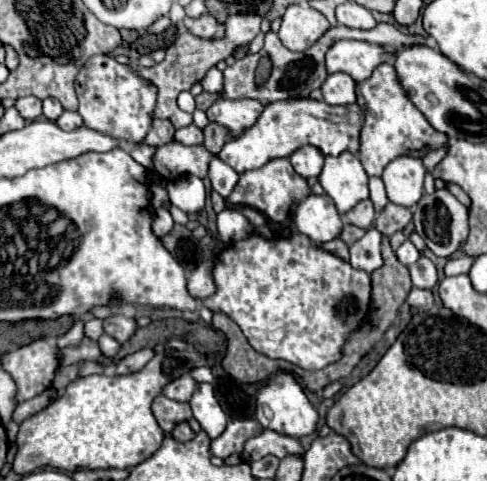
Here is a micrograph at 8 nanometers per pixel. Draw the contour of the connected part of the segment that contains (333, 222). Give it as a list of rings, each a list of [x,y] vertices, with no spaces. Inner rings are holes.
[[[309,195],[297,203],[293,223],[299,233],[307,235],[313,243],[335,239],[343,229],[343,219],[335,209],[329,195]]]

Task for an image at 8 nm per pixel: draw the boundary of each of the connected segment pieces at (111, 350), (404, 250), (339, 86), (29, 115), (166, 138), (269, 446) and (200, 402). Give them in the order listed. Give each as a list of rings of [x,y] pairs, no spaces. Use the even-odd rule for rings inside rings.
[[[101,335],[97,343],[99,343],[101,353],[103,353],[103,355],[107,355],[107,357],[113,357],[113,355],[119,351],[119,347],[121,347],[121,345],[119,345],[113,337],[109,337],[109,335]]]
[[[405,239],[405,243],[403,243],[395,253],[397,253],[397,259],[399,259],[403,265],[407,265],[407,267],[413,265],[413,263],[419,259],[419,255],[421,255],[409,239]]]
[[[333,73],[325,79],[323,101],[329,105],[349,105],[355,103],[355,81],[347,73]]]
[[[21,97],[21,99],[15,101],[15,109],[27,121],[39,119],[41,117],[41,99],[37,99],[37,97]]]
[[[155,119],[155,121],[153,121],[153,127],[151,127],[151,131],[147,133],[147,137],[145,137],[143,143],[153,145],[153,147],[161,147],[161,145],[173,141],[173,133],[175,133],[175,127],[173,127],[169,121]]]
[[[265,429],[261,435],[249,439],[245,443],[245,451],[242,452],[245,461],[257,461],[265,455],[275,455],[279,459],[283,459],[285,455],[297,455],[303,457],[303,445],[299,443],[299,439],[287,437],[287,435],[279,435],[271,429]]]
[[[197,383],[197,391],[193,393],[193,399],[189,401],[189,405],[191,405],[193,417],[201,423],[201,427],[207,431],[211,439],[219,437],[225,431],[227,415],[217,403],[211,383]]]

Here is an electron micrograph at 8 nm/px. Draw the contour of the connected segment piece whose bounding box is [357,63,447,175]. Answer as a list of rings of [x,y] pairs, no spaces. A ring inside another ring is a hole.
[[[381,63],[369,79],[357,83],[357,105],[365,111],[359,159],[367,175],[381,175],[385,165],[399,155],[421,157],[425,149],[439,149],[447,143],[447,135],[435,131],[409,101],[391,63]]]

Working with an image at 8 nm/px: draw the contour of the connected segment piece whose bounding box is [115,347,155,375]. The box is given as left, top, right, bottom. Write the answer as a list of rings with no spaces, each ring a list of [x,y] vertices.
[[[149,347],[141,349],[141,351],[137,351],[137,353],[131,353],[131,355],[123,357],[123,359],[115,365],[115,373],[117,373],[117,375],[127,375],[127,373],[141,371],[141,369],[145,367],[145,363],[147,363],[153,355],[155,355],[155,353],[153,353],[153,349],[149,349]]]

